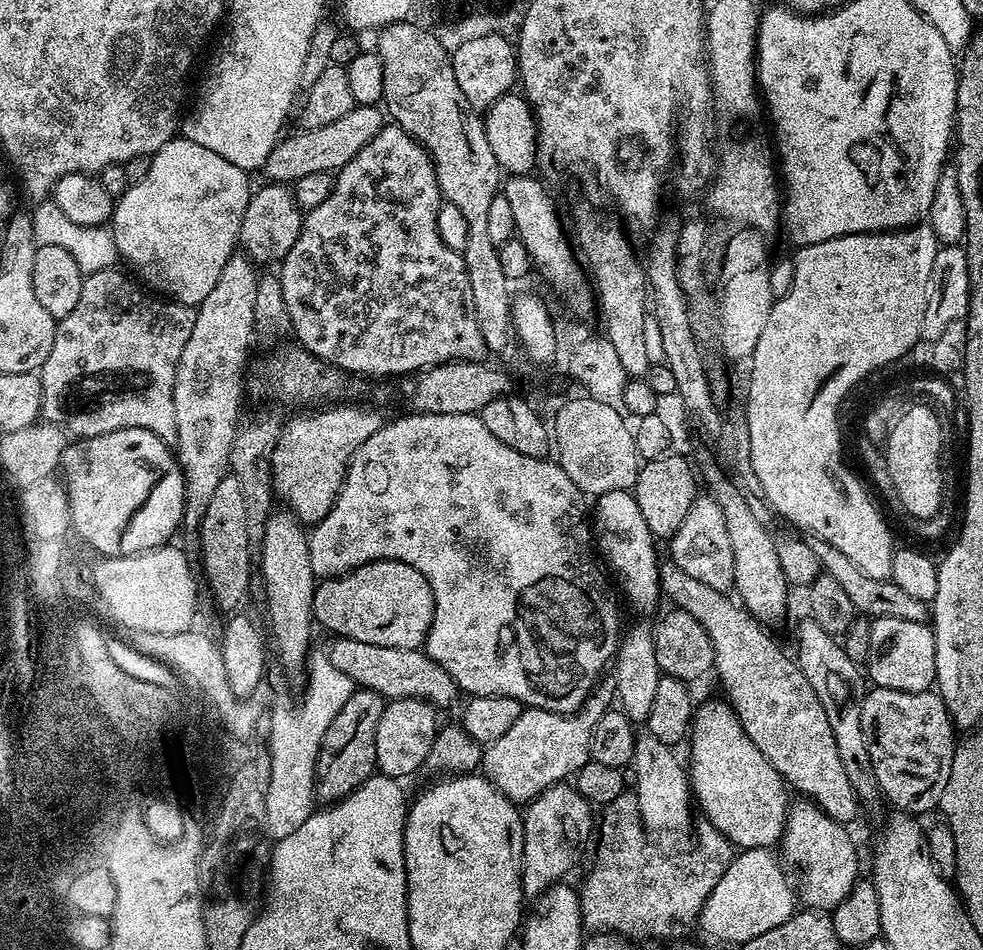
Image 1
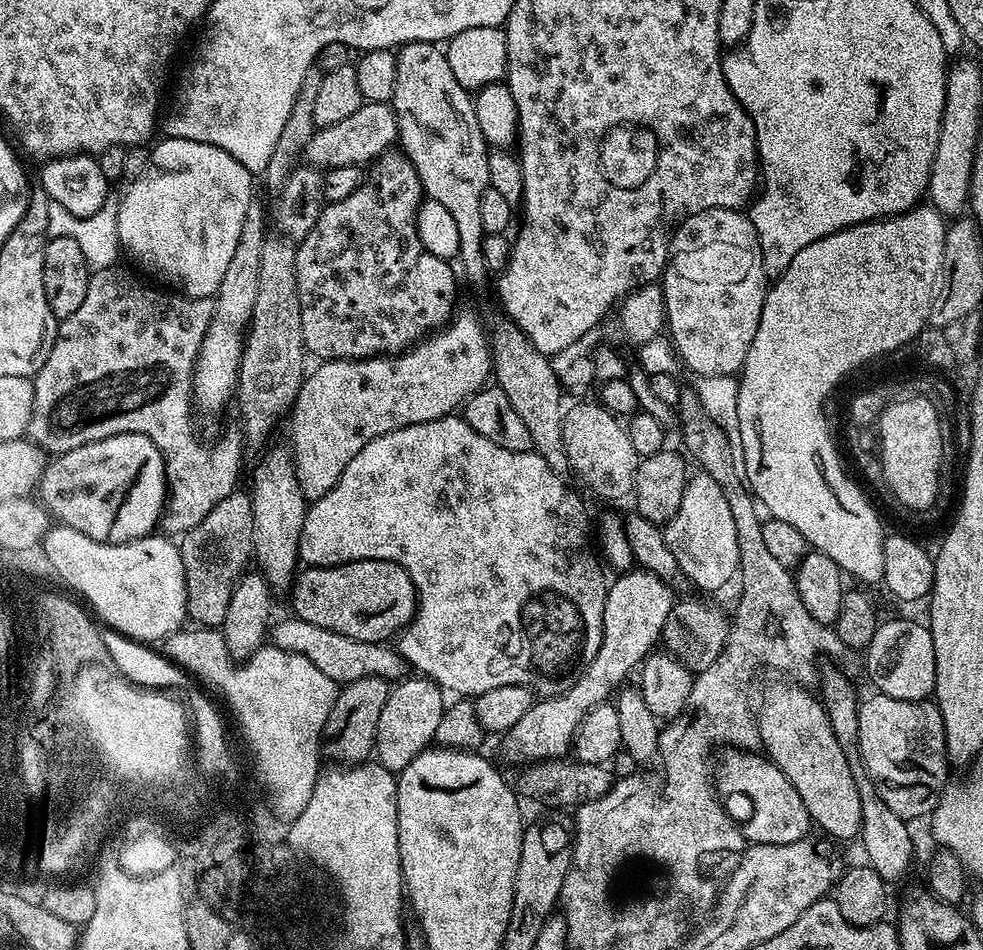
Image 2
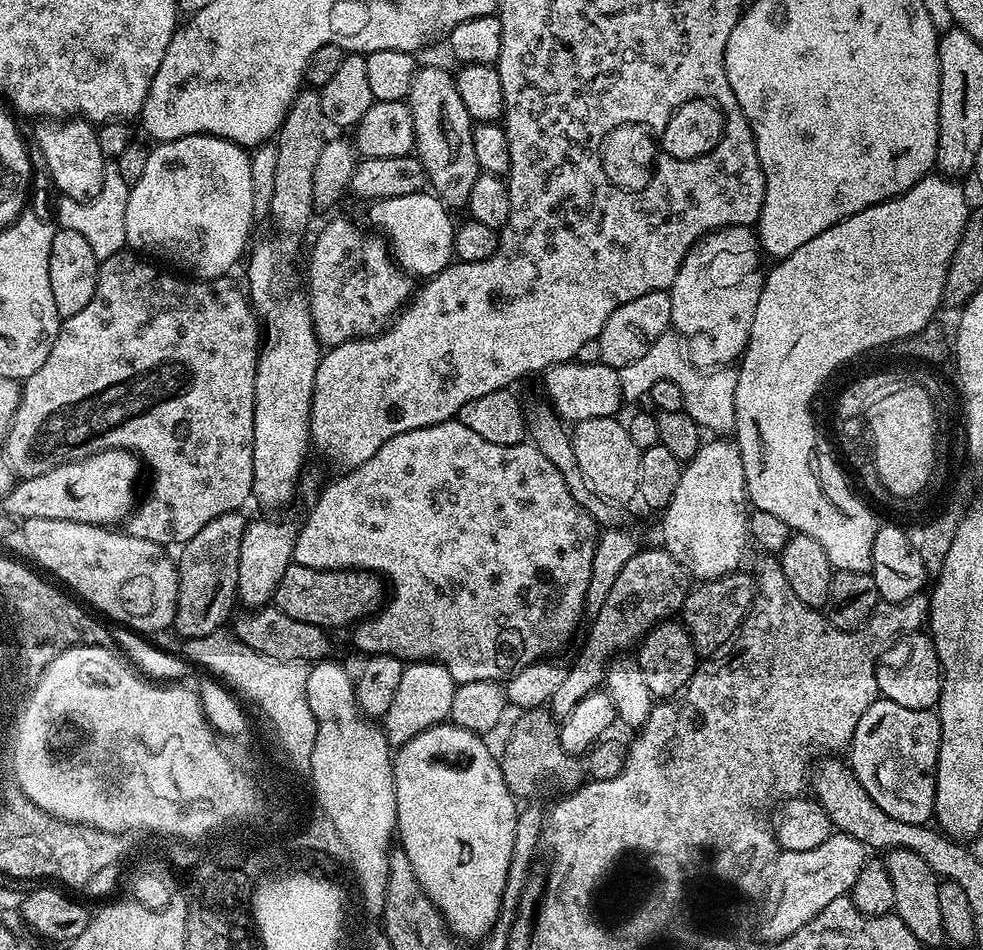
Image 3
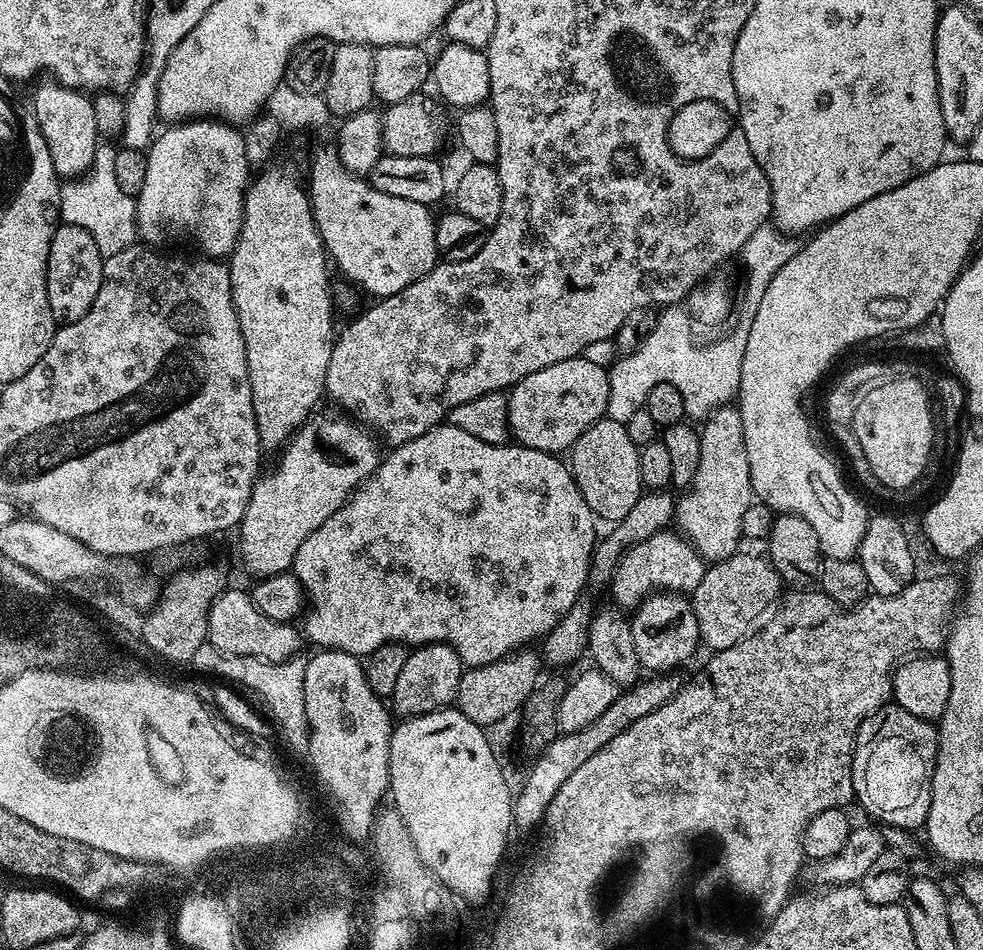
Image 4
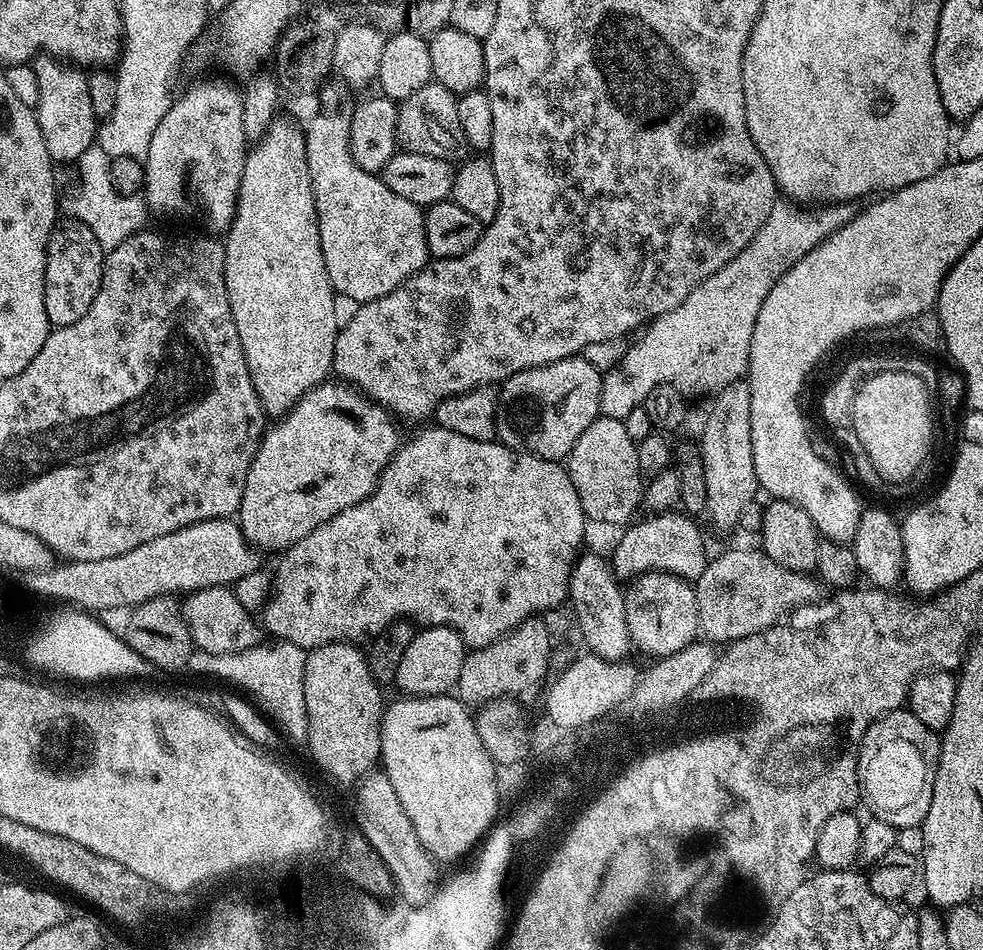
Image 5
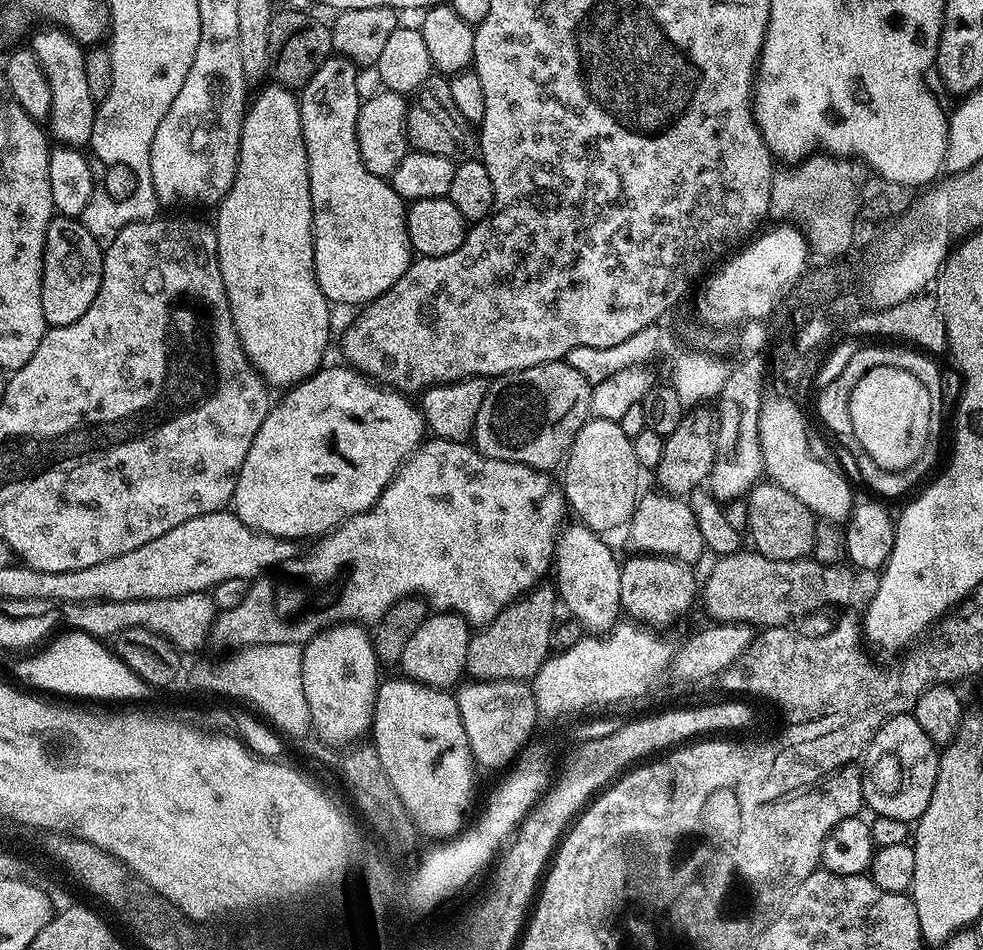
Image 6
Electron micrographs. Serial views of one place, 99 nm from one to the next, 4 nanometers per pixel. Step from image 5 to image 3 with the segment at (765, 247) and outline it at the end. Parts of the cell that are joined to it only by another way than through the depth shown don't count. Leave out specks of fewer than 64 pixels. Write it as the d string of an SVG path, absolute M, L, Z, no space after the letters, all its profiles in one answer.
M675 331L664 332L642 358L619 369L625 401L640 399L643 401L647 397L650 386L654 386L654 382L669 380L674 382L674 386L678 386L678 390L682 390L685 409L694 410L696 423L705 433L712 432L708 434L715 434L720 438L731 437L736 431L737 369L725 366L701 371L689 360L685 349L680 349L680 342L682 342L681 337Z

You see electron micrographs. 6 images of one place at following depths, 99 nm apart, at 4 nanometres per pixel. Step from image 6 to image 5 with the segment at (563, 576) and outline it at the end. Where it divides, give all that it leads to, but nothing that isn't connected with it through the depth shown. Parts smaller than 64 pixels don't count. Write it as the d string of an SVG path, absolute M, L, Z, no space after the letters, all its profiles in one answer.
M586 552L577 555L568 583L567 603L572 604L572 612L576 615L575 627L580 630L584 648L591 655L603 660L627 661L628 651L633 651L634 645L630 638L630 626L626 626L624 588L605 557L603 560L592 552Z

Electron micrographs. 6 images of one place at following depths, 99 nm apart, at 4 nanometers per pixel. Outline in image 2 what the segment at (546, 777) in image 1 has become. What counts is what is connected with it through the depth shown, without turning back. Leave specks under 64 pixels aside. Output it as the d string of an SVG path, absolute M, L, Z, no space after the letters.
M639 566L621 571L617 576L620 577L616 581L613 579L608 586L606 610L602 614L602 646L598 646L594 662L590 662L588 669L577 677L574 686L570 686L570 690L566 690L563 696L537 699L530 706L530 710L526 710L522 718L518 718L515 726L503 737L504 756L510 763L527 766L537 761L567 757L572 752L572 741L576 738L576 731L585 714L594 706L605 703L625 683L624 678L631 668L643 665L644 657L661 643L666 618L670 618L670 610L674 603L673 589L662 578L658 578L652 572L645 572Z

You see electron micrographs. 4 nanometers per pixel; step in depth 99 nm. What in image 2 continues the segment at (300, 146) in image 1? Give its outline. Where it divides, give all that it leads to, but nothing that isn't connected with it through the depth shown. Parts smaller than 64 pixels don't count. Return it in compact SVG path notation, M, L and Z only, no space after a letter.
M361 103L350 118L342 122L334 122L329 128L316 128L312 137L306 142L303 159L308 159L309 165L320 170L331 170L342 166L371 165L379 156L384 155L397 143L399 137L396 115L388 104Z

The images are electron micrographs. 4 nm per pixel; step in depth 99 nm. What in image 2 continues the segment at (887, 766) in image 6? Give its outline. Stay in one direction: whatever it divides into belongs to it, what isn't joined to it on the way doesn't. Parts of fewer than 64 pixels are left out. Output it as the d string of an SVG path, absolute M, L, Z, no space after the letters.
M883 694L861 699L859 705L856 743L866 770L877 785L883 786L882 802L906 822L912 822L915 816L927 817L936 809L940 793L950 780L948 747L939 708L928 700L899 700Z

